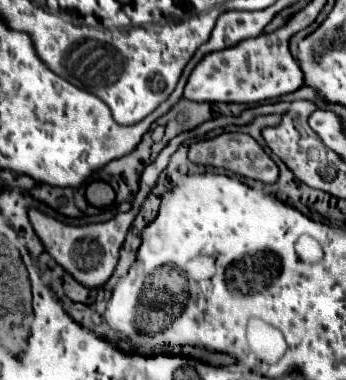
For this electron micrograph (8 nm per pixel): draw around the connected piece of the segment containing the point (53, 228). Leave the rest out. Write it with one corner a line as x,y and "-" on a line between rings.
29,208
29,220
45,244
51,258
63,266
77,282
81,282
87,288
97,288
109,280
109,276
115,270
115,264
119,260
119,248
127,236
125,232
125,214
117,214
107,222
99,224
85,224
85,226
71,226
63,224
57,218
51,218
47,214
41,214
35,208

